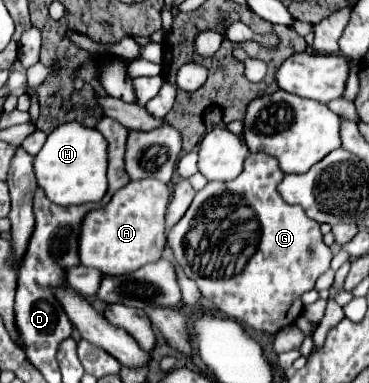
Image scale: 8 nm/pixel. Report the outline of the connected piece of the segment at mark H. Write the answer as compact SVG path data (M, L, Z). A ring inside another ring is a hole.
M76 121L56 127L40 153L34 157L34 175L38 187L46 197L60 205L80 205L80 203L98 203L106 193L106 139L96 129L88 129Z

